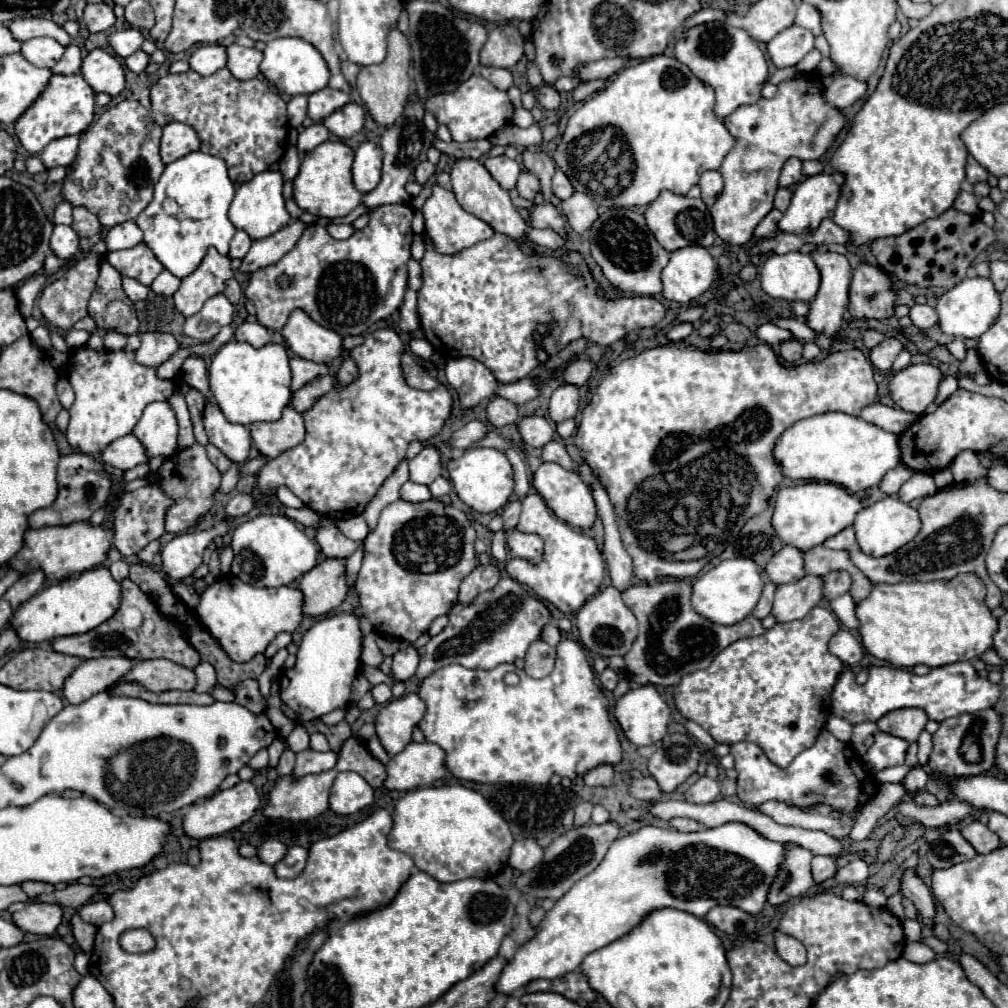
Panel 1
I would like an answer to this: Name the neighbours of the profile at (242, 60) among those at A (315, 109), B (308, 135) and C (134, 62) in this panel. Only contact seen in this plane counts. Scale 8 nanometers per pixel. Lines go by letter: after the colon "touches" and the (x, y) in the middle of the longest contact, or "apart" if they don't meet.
A: apart
B: apart
C: apart

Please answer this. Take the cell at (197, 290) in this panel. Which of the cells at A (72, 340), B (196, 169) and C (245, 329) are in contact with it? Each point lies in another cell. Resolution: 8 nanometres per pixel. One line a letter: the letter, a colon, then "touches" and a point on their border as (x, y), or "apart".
A: apart
B: touches (203, 259)
C: apart

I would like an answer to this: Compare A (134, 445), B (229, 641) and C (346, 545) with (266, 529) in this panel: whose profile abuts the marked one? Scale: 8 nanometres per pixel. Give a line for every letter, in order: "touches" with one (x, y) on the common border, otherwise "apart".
A: apart
B: touches (259, 586)
C: touches (318, 547)

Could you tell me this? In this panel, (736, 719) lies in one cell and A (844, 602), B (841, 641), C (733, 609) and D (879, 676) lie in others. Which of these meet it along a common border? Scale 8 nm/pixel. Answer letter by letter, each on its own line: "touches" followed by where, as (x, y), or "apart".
A: touches (835, 615)
B: touches (831, 652)
C: apart
D: touches (833, 689)

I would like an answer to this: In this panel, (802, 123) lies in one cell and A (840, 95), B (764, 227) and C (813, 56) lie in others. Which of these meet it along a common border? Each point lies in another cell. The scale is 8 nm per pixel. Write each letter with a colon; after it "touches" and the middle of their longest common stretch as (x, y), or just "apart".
A: touches (828, 102)
B: touches (759, 222)
C: touches (806, 72)

